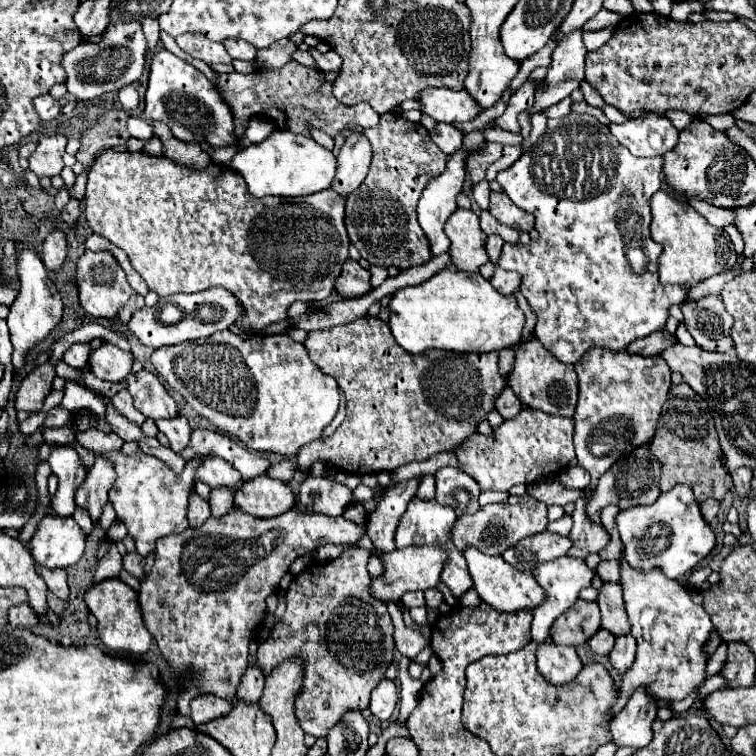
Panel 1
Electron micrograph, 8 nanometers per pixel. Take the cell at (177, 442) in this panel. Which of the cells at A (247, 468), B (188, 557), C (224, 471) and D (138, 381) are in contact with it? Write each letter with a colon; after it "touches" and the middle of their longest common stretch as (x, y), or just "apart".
A: touches (189, 440)
B: apart
C: apart
D: touches (168, 418)

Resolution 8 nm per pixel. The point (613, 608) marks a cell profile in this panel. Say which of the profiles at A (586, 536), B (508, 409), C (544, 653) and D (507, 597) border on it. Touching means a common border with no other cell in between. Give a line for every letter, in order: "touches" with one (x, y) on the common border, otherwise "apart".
A: apart
B: apart
C: apart
D: apart

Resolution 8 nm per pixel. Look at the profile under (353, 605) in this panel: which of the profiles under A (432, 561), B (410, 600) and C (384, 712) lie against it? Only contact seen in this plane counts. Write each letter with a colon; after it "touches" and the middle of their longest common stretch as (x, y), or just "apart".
A: touches (373, 594)
B: apart
C: touches (371, 692)

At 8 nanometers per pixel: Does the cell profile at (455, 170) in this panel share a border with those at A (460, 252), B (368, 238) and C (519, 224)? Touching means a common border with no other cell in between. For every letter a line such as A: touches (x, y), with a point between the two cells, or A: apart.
A: touches (445, 232)
B: touches (417, 206)
C: apart

